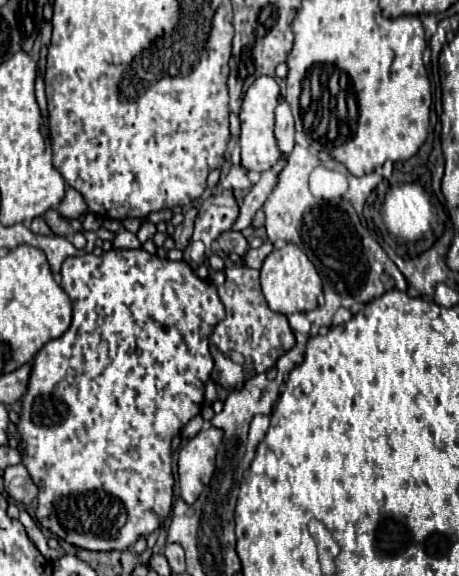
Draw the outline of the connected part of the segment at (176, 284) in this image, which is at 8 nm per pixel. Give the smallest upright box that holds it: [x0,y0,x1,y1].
[20,250,224,550]

